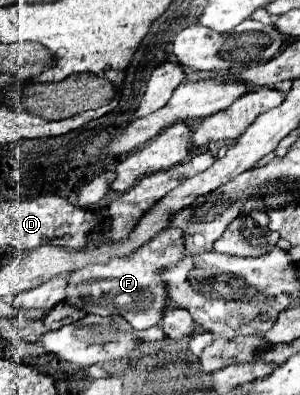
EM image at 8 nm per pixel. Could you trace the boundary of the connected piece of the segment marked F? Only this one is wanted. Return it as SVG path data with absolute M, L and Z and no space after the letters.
M179 229L165 231L165 235L159 235L157 239L143 245L133 257L129 259L111 259L109 263L89 265L79 271L69 273L69 299L67 303L77 305L85 311L99 311L101 315L123 315L133 329L149 329L153 327L161 317L163 311L169 307L169 295L167 295L167 283L159 277L161 271L167 267L179 263L185 257L185 235Z

